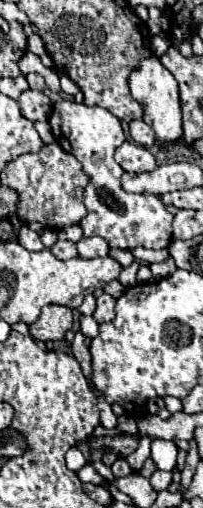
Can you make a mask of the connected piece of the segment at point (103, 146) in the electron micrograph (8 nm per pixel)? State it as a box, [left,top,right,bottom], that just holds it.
[49,101,173,249]

